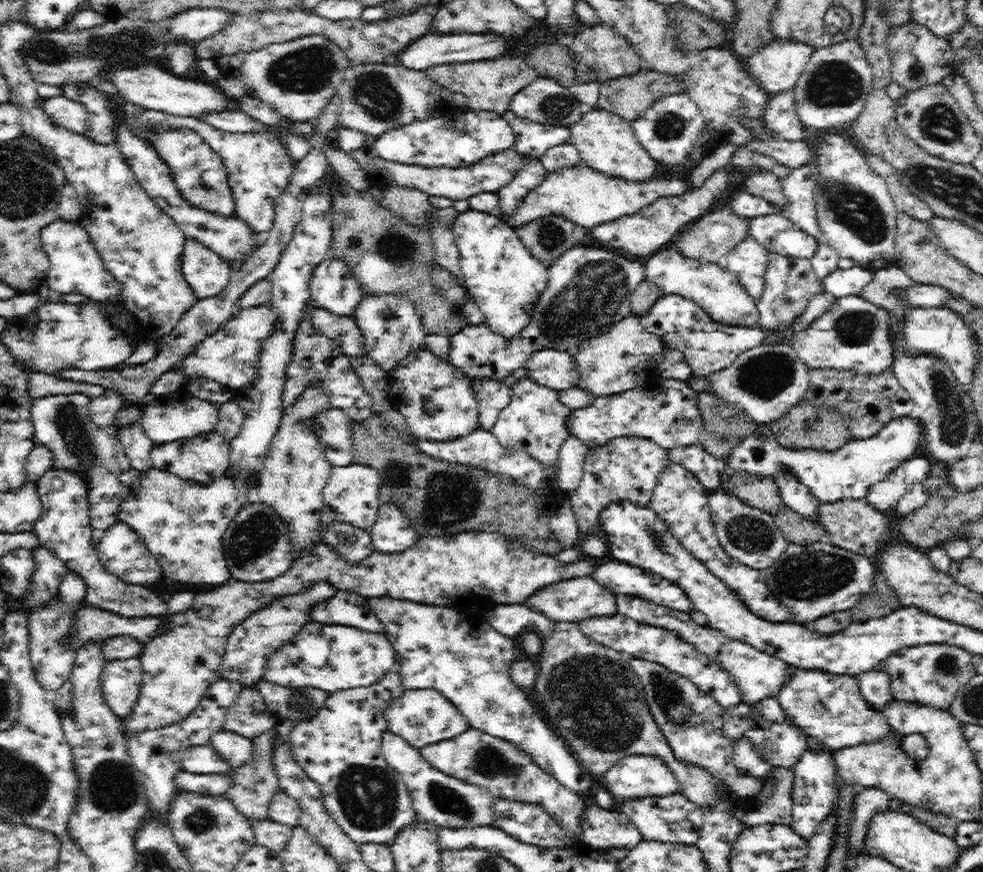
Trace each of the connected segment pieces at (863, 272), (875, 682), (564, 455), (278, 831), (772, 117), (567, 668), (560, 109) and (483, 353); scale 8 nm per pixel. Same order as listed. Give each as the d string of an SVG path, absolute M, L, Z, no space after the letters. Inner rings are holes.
M860 266L836 269L830 282L821 280L823 290L837 298L860 295L868 282L873 280L873 272Z
M881 668L872 669L856 676L864 700L872 709L881 711L893 698L890 675Z
M575 436L566 438L560 446L557 456L560 464L559 485L569 496L580 486L583 478L584 459L589 450L590 448Z
M270 818L266 820L250 820L257 845L264 846L280 853L288 846L288 841L293 837L294 826L280 824Z
M793 89L773 94L763 114L763 123L775 138L787 141L804 141L811 133L798 118Z
M554 621L554 630L550 632L548 638L543 639L534 684L534 690L542 694L540 702L546 712L546 718L554 726L553 730L567 741L581 767L591 775L605 773L618 759L626 758L628 755L654 755L672 769L673 775L680 784L679 793L688 797L688 800L694 801L704 811L705 805L710 805L716 800L716 779L706 768L676 757L666 735L660 732L650 708L647 708L642 684L638 675L632 670L630 660L630 656L598 644L586 636L579 623Z
M539 76L533 80L522 91L515 94L511 100L510 112L516 112L519 116L528 117L531 120L539 121L540 124L552 126L570 127L571 124L578 123L589 106L583 106L574 98L574 93L566 85L559 83L559 79L553 76Z
M584 246L571 248L571 250L564 251L563 255L549 266L547 287L532 312L528 326L525 326L520 334L514 338L504 338L492 332L485 323L467 324L456 334L449 336L447 360L469 379L496 379L504 383L506 377L512 375L514 370L525 367L525 362L535 352L544 349L573 352L594 337L606 334L616 323L620 322L620 319L632 314L631 296L644 279L644 262L628 260L604 248Z

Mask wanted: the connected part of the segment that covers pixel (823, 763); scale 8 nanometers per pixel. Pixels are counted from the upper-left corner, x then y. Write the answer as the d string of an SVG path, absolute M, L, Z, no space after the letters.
M807 736L807 750L800 760L793 766L795 775L792 783L792 814L793 821L789 827L802 835L804 840L814 836L820 822L828 818L828 814L835 808L836 779L838 778L832 750L818 739Z

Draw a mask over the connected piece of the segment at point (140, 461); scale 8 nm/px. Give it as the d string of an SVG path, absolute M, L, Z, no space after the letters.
M140 422L124 425L120 430L110 430L124 449L125 455L129 458L132 468L140 472L153 467L150 452L155 443L148 438Z

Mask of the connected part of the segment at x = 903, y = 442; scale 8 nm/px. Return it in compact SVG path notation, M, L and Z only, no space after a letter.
M900 417L890 422L887 426L872 438L866 440L853 439L849 441L843 448L836 451L816 451L803 450L796 451L782 447L776 440L770 430L762 424L758 424L757 429L750 436L746 436L736 448L732 448L730 455L725 460L720 460L721 474L732 476L736 472L745 472L752 476L769 476L775 481L776 476L785 469L794 473L802 484L808 485L810 492L817 498L820 503L834 503L845 499L864 500L870 492L872 484L879 483L887 478L896 467L899 467L905 460L916 456L916 450L920 446L920 440L926 438L926 431L920 433L922 422L917 418Z

